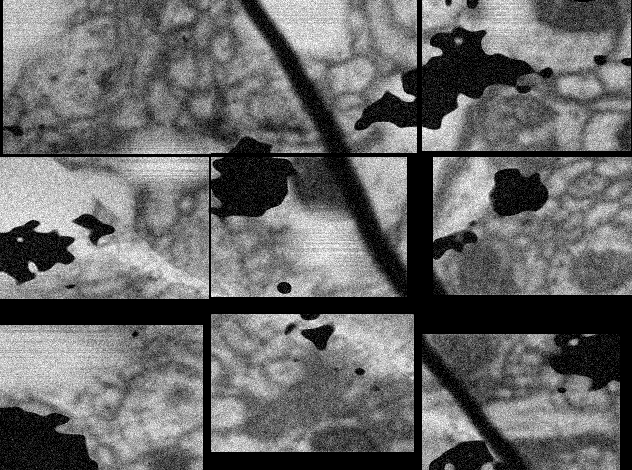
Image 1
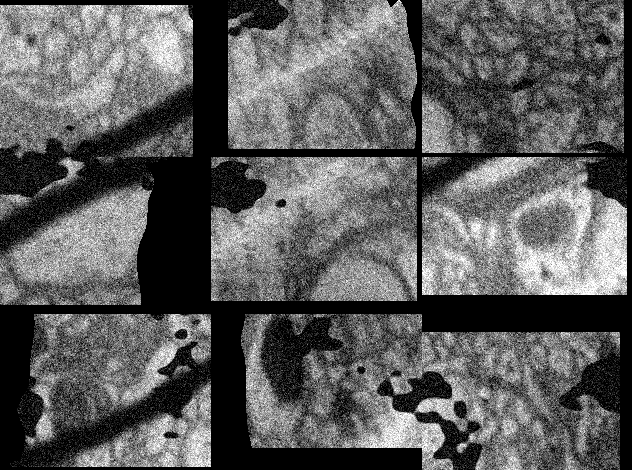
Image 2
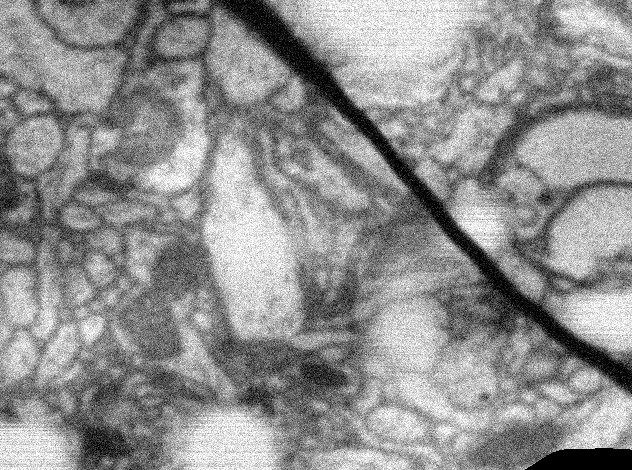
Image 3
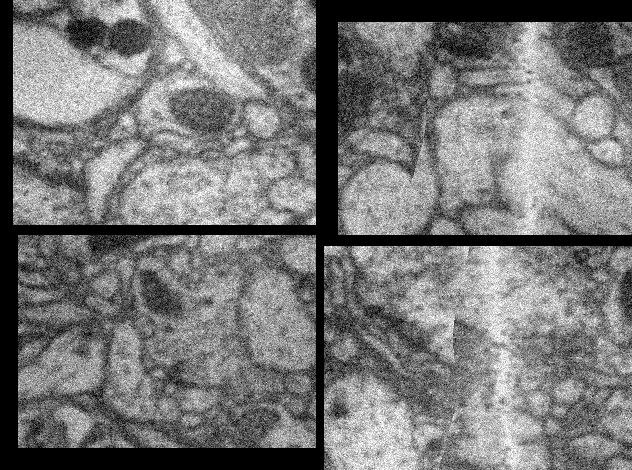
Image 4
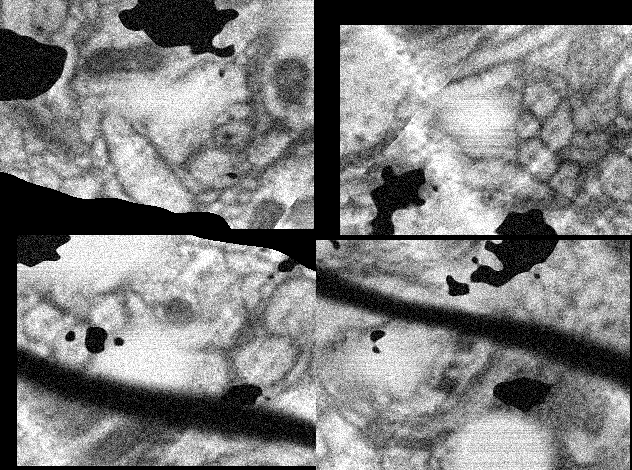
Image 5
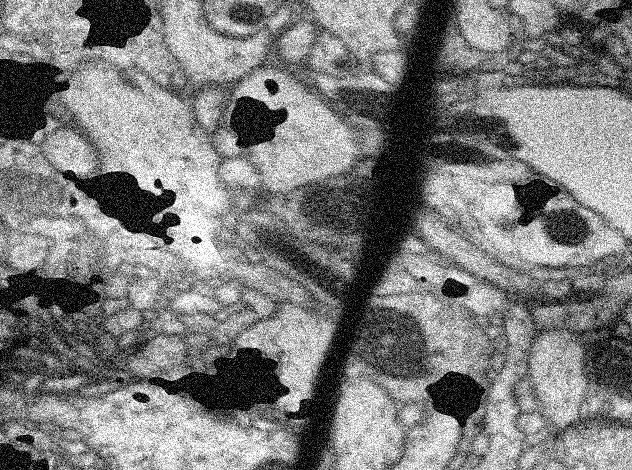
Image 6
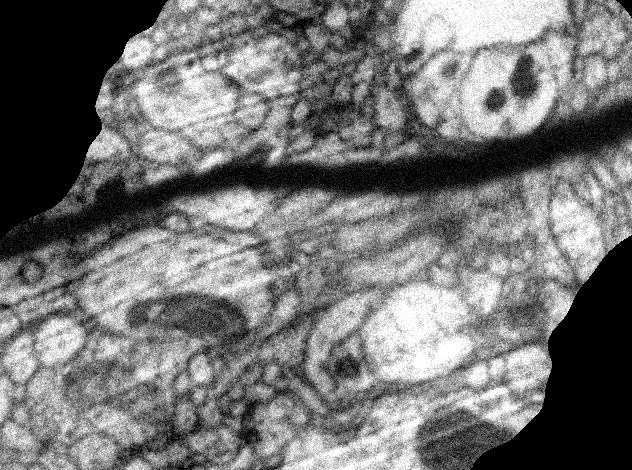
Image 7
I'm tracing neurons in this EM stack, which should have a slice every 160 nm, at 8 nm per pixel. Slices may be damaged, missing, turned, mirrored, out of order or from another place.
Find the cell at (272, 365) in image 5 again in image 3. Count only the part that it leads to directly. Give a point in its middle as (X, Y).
(180, 36)

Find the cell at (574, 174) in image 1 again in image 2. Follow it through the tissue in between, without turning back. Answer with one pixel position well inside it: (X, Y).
(0, 133)

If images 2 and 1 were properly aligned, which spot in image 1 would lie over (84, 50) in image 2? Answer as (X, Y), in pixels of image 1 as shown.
(565, 211)

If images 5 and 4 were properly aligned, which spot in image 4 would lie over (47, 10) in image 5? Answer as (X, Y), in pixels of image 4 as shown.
(97, 331)

